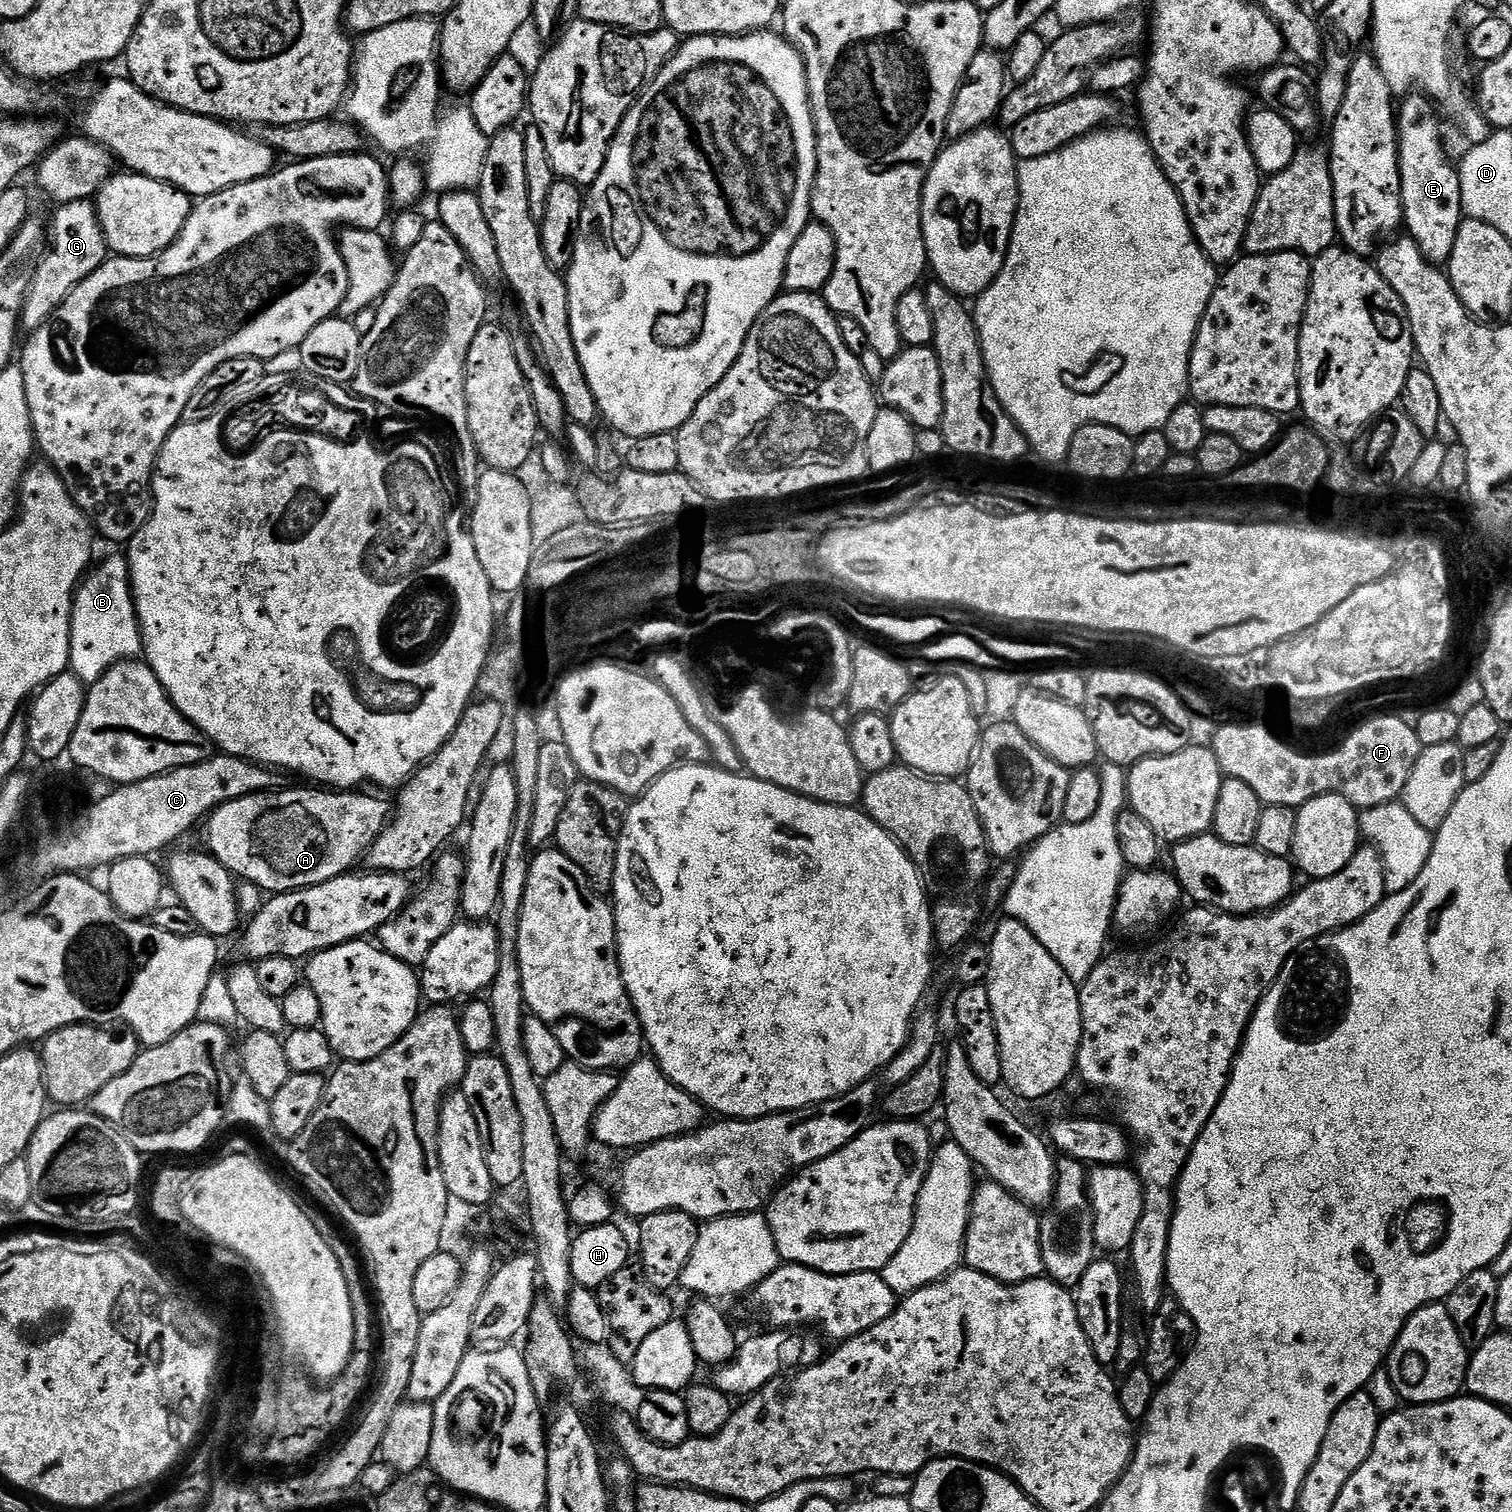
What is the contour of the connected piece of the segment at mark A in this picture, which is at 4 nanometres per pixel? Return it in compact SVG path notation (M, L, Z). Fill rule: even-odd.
M304 786L308 788L288 788L283 790L273 790L270 792L254 792L246 798L238 798L234 802L226 802L222 806L213 808L203 821L204 840L207 851L216 861L222 865L227 872L231 872L233 877L241 881L256 885L264 894L279 894L281 892L296 892L299 888L309 888L318 886L327 880L333 880L336 876L342 876L353 871L356 863L361 863L362 857L367 853L369 844L384 833L384 829L390 823L390 804L384 800L379 800L376 796L363 796L360 790L321 790L316 786Z

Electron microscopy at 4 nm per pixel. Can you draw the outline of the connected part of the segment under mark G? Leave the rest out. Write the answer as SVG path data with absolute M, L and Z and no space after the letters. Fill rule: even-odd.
M92 200L62 204L55 211L52 224L50 223L50 243L37 262L32 272L32 281L24 295L22 324L28 330L42 327L56 313L58 306L62 306L74 286L90 278L90 274L94 274L94 270L98 270L98 266L102 266L110 256L110 249L104 241L100 219L96 214L96 205Z

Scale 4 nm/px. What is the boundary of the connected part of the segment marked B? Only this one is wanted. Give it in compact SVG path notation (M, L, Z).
M112 556L95 568L77 587L72 600L69 669L81 683L93 684L113 665L135 659L143 649L136 607L133 606L131 584L128 578L128 561L123 556Z

